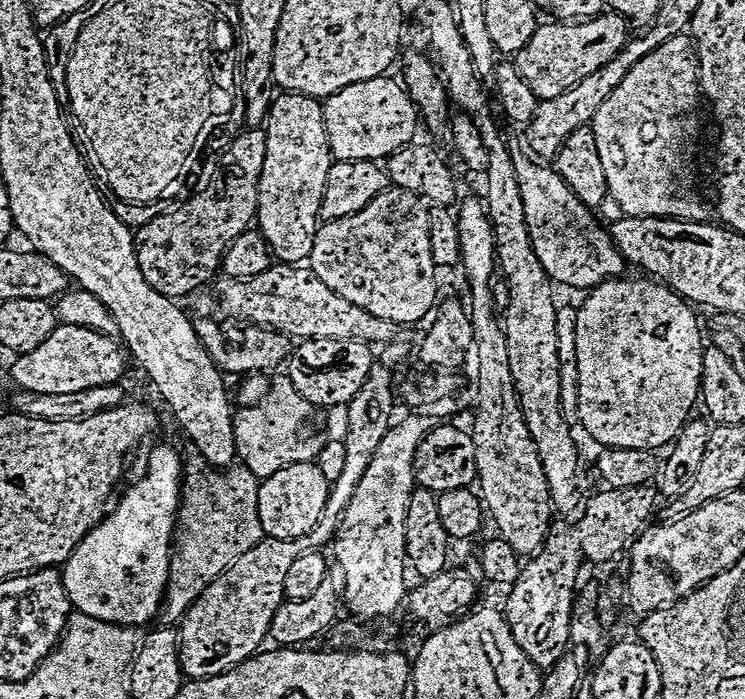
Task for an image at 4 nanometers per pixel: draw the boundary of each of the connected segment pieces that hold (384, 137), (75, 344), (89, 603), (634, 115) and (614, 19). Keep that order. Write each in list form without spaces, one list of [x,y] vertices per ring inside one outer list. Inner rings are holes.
[[[385,74],[366,78],[362,82],[354,82],[350,86],[342,86],[333,96],[323,101],[324,117],[326,118],[326,138],[330,142],[333,161],[338,160],[375,160],[383,161],[400,148],[413,143],[418,124],[418,109],[408,97],[408,90],[399,79],[391,80],[391,75]]]
[[[60,322],[42,346],[34,346],[13,360],[12,380],[17,389],[34,394],[71,394],[73,390],[117,383],[124,372],[126,352],[121,341],[109,333]]]
[[[160,444],[148,456],[148,469],[124,493],[119,493],[108,515],[77,542],[76,549],[62,565],[64,589],[73,609],[79,615],[105,620],[107,624],[125,626],[144,624],[158,616],[168,587],[181,491],[182,456],[180,460],[179,454],[170,445]]]
[[[687,35],[674,36],[666,42],[662,42],[657,49],[651,50],[640,61],[635,62],[629,73],[618,83],[617,88],[600,106],[590,123],[593,132],[596,133],[596,140],[600,144],[600,150],[604,153],[604,162],[608,165],[608,175],[610,177],[608,188],[611,195],[616,195],[616,200],[620,203],[621,213],[630,216],[673,216],[676,220],[704,220],[704,204],[700,201],[698,193],[692,189],[692,143],[696,140],[696,135],[700,132],[700,112],[696,107],[702,104],[702,85],[698,79],[698,60],[694,55],[694,44],[691,39],[687,40]]]
[[[611,10],[583,20],[552,23],[556,24],[537,23],[534,34],[530,34],[530,42],[514,53],[517,70],[541,100],[552,99],[574,87],[588,74],[593,74],[623,50],[624,44],[630,39],[630,21]]]

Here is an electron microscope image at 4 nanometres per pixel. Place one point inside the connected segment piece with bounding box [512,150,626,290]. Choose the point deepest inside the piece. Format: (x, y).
(573, 249)

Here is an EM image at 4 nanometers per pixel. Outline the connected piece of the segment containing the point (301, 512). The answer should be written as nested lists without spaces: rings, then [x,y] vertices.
[[[306,460],[291,464],[274,474],[263,477],[258,490],[258,518],[262,522],[265,537],[273,536],[278,539],[294,540],[313,531],[315,524],[323,517],[323,508],[326,506],[329,487],[330,481],[326,478],[326,474],[322,474],[322,470],[318,470],[318,466],[314,462]]]

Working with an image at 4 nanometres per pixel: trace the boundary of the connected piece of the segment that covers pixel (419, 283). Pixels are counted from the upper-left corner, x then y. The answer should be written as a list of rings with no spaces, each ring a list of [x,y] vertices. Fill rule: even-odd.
[[[389,186],[385,192],[378,194],[374,202],[362,206],[346,218],[338,218],[321,223],[316,230],[316,241],[312,247],[310,267],[330,290],[342,294],[346,302],[362,306],[362,310],[378,312],[386,318],[396,320],[402,326],[408,326],[415,320],[433,311],[437,303],[436,272],[438,265],[430,254],[430,208],[421,197],[405,188]]]

